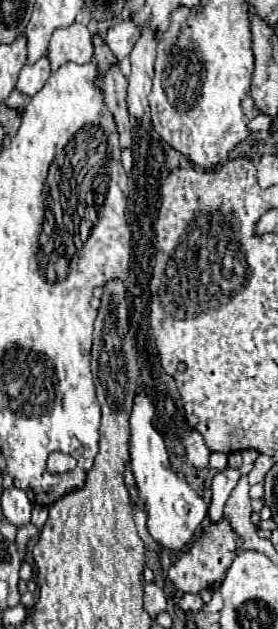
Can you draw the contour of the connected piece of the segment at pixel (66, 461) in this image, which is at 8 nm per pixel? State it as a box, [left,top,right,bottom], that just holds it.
[47,452,77,473]

